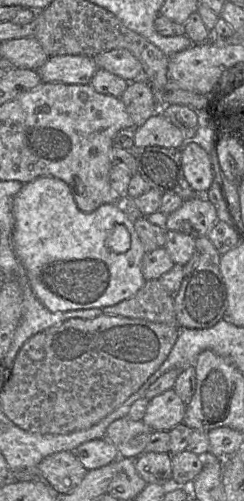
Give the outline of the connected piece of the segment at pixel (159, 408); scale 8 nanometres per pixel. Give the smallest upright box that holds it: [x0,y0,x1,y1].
[142,388,186,431]

